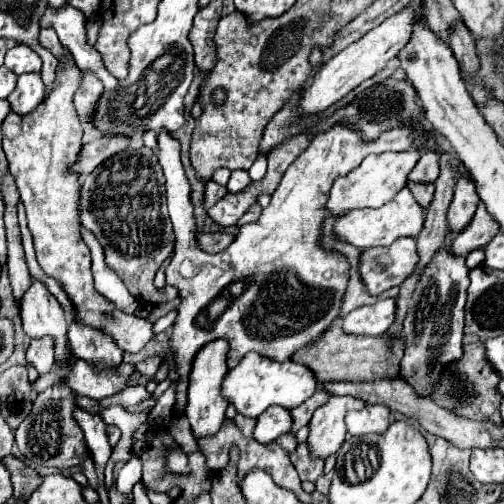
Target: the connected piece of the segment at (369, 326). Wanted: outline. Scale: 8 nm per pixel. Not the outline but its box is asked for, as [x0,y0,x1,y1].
[343,300,395,336]

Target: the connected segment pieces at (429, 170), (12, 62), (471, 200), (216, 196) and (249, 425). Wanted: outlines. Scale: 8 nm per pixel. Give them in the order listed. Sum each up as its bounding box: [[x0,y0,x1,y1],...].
[[407,152,439,184],[5,44,41,76],[447,176,479,232],[203,182,227,210],[235,414,255,436]]

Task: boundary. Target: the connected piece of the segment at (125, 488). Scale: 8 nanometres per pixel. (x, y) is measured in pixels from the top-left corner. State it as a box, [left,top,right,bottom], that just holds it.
[115,457,142,494]

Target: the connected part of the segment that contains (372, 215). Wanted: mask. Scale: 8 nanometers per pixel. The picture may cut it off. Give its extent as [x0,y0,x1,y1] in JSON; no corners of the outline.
[333,188,425,250]

